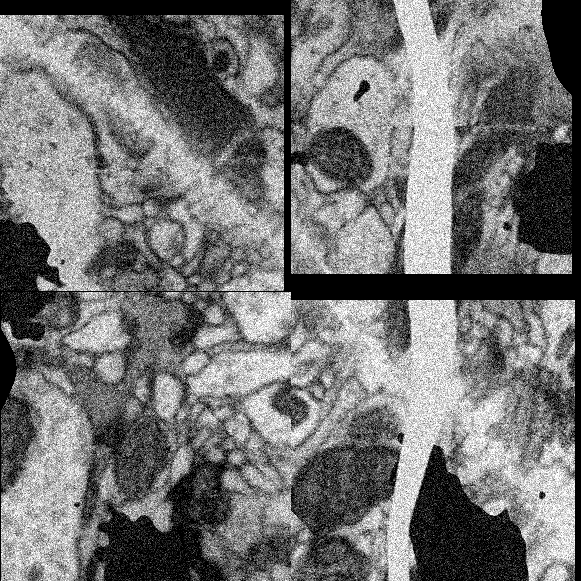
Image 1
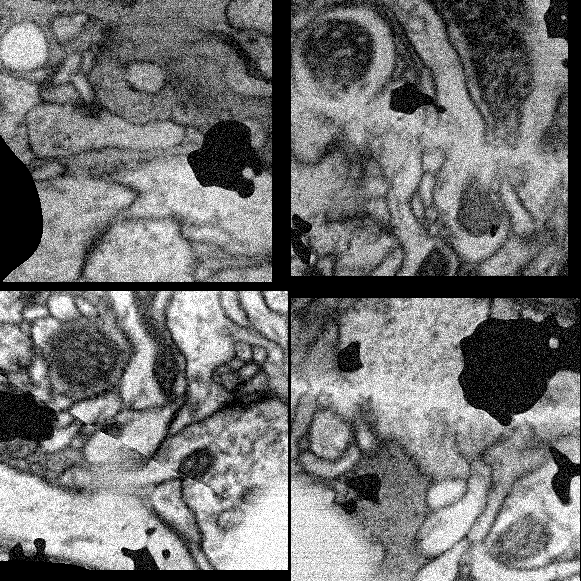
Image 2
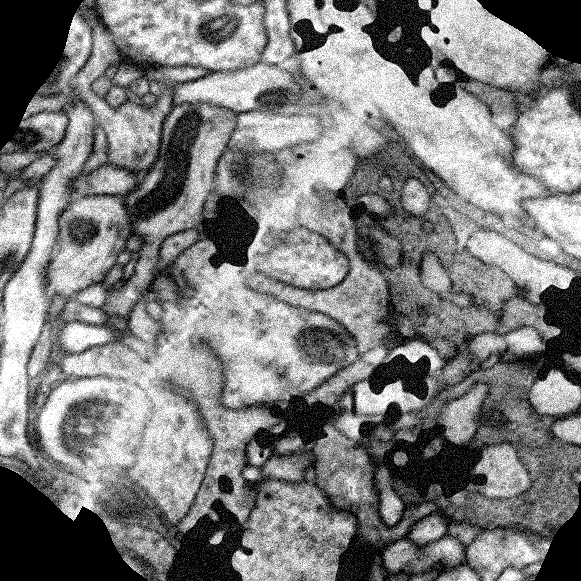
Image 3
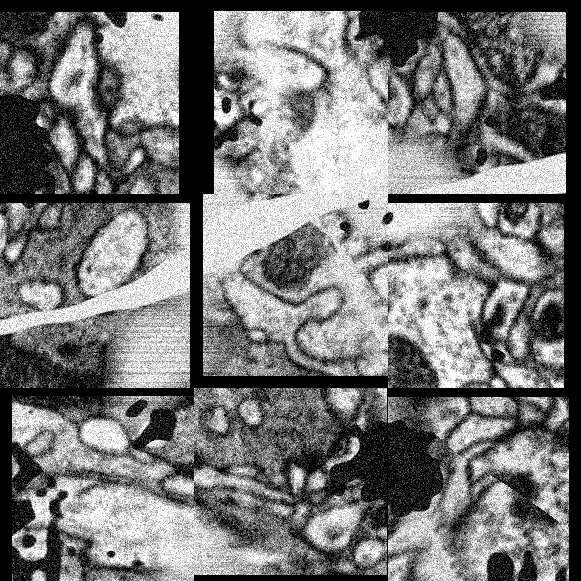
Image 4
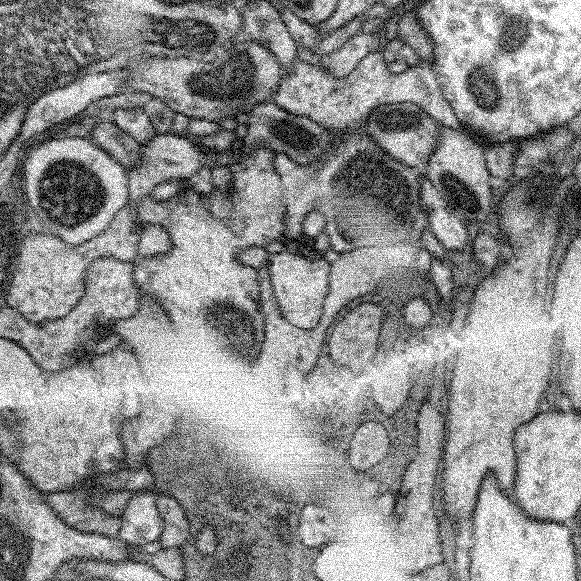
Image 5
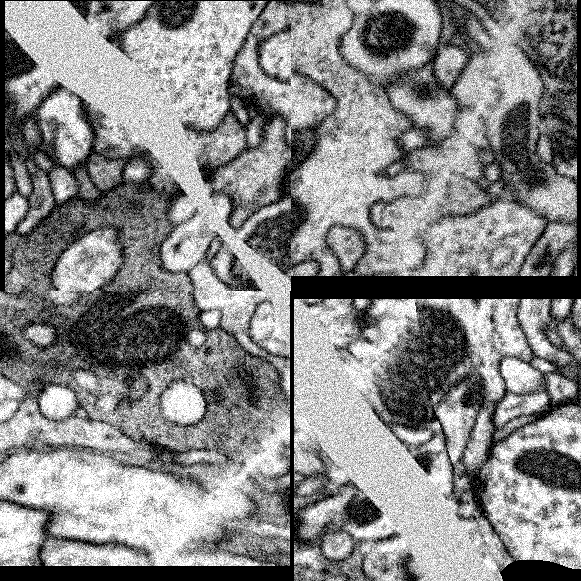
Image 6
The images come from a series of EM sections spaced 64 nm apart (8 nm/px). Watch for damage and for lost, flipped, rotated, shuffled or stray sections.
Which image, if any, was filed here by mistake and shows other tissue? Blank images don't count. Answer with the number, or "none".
1

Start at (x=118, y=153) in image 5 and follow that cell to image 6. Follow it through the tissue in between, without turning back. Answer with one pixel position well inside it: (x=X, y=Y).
(x=450, y=60)

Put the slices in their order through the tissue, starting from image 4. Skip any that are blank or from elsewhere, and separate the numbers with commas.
4, 6, 5, 2, 3

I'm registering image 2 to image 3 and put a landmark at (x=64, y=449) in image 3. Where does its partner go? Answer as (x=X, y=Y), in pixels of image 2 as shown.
(x=355, y=21)

